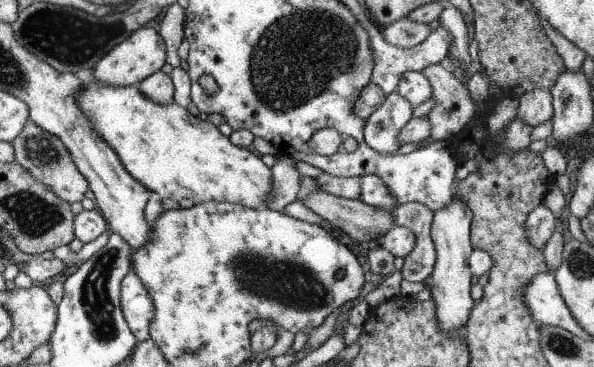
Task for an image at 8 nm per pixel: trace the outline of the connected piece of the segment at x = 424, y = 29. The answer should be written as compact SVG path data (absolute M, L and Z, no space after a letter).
M399 18L397 21L385 26L382 32L382 38L392 46L398 48L412 48L421 43L431 30L425 24L418 24L405 18Z

